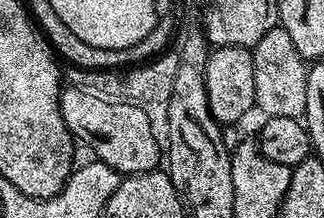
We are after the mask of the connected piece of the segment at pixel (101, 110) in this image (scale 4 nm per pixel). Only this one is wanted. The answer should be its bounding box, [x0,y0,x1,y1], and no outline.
[60,85,162,176]

